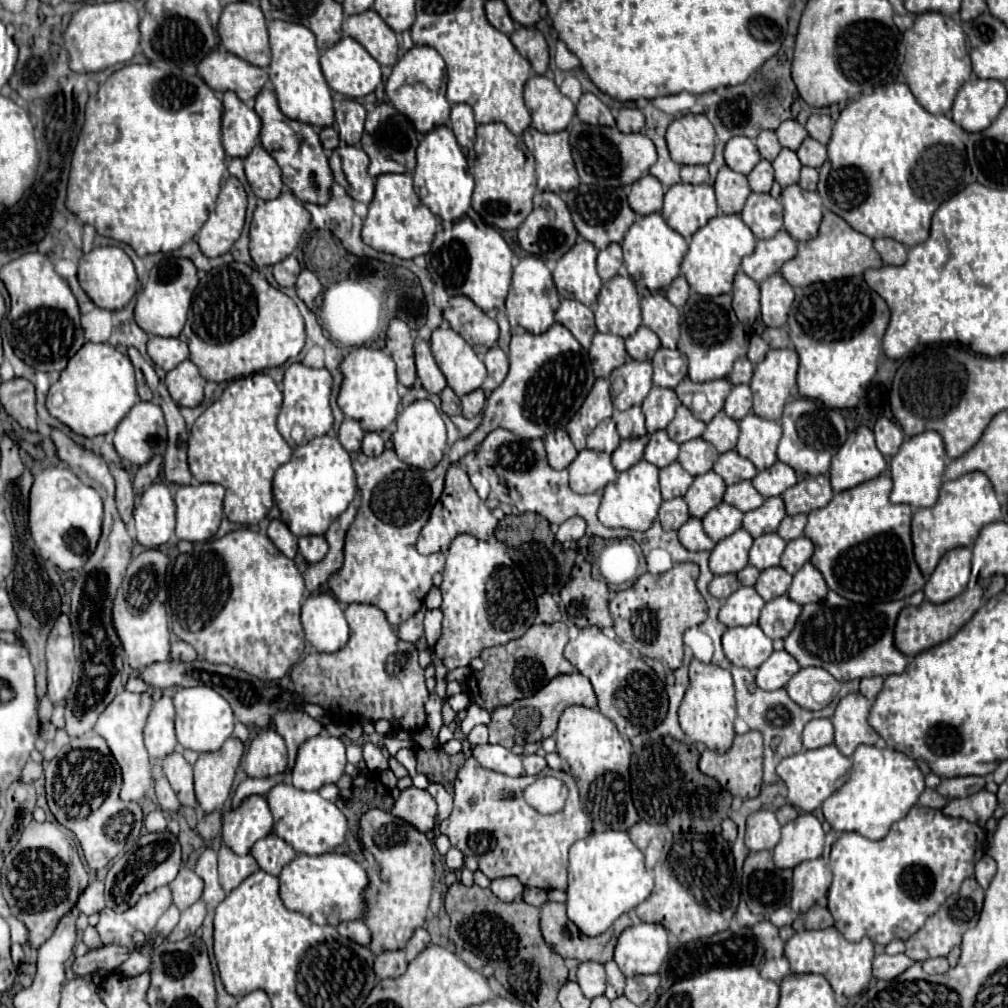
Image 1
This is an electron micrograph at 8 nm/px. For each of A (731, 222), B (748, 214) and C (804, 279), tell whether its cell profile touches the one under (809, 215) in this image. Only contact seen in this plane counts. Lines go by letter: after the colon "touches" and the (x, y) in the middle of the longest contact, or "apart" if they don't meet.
A: apart
B: touches (782, 212)
C: touches (817, 231)

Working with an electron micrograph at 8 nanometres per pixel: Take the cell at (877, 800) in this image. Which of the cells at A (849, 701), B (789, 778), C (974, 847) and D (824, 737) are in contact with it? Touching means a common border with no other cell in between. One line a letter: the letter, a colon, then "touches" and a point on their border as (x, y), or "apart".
A: touches (863, 744)
B: touches (841, 785)
C: touches (885, 835)
D: apart

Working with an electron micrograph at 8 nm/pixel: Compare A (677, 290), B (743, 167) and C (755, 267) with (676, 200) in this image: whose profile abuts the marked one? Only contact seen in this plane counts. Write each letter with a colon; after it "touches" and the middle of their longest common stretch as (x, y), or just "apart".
A: apart
B: apart
C: apart

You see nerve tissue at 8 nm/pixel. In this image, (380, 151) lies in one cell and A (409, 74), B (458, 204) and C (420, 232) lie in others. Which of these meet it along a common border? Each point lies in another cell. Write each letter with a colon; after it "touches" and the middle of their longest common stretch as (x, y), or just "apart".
A: touches (404, 116)
B: touches (415, 153)
C: touches (393, 172)

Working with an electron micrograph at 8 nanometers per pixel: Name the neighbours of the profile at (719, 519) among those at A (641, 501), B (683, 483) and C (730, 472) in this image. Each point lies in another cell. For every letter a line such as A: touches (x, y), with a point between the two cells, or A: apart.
A: apart
B: apart
C: apart

